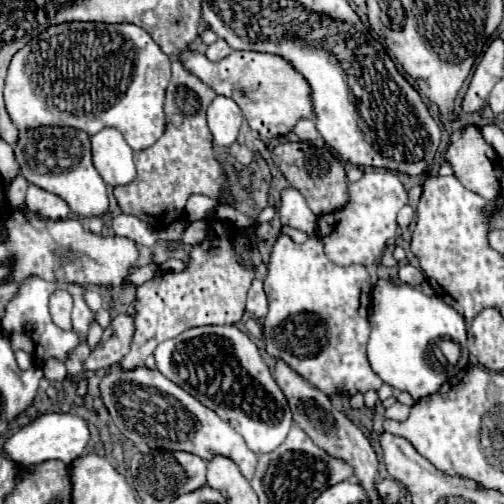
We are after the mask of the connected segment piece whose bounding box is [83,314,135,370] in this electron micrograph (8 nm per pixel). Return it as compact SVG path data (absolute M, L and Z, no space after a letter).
M119 314L111 320L111 334L109 328L103 330L101 342L91 350L91 356L85 360L85 370L101 370L121 362L121 358L129 352L131 336L133 336L133 316Z

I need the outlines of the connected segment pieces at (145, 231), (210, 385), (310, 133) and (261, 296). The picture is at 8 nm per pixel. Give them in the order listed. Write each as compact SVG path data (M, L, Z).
M119 214L113 218L113 232L117 236L133 240L139 246L153 246L157 242L157 230L153 230L137 216L129 216L129 214Z
M237 326L191 328L159 344L155 358L163 376L229 422L255 454L273 452L285 440L293 424L285 394L275 384L257 346Z
M299 120L297 126L295 126L295 134L297 134L299 140L303 140L303 142L311 142L311 140L315 140L315 138L319 136L313 120Z
M253 280L249 294L247 294L247 310L257 316L257 318L265 318L267 314L267 294L263 290L263 282L261 280Z

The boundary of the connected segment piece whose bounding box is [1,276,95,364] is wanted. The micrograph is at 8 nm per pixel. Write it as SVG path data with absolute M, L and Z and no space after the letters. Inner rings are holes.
M33 276L25 284L21 284L19 294L7 304L7 312L1 318L1 326L3 326L3 334L11 340L13 350L21 348L21 350L29 352L37 364L43 364L49 358L65 360L69 350L75 348L81 340L85 340L91 320L95 320L95 314L85 304L81 286L77 286L77 284L63 284L63 282L47 282L47 280L41 280L41 278ZM55 290L67 290L73 296L73 312L71 312L73 332L65 332L57 324L53 324L53 320L49 318L49 296Z

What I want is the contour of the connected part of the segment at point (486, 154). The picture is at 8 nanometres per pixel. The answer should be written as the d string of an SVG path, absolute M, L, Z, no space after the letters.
M467 126L463 136L459 138L459 142L451 142L445 160L453 166L455 178L471 192L483 196L483 198L497 198L501 194L501 186L499 186L499 178L503 174L501 168L501 160L497 156L497 152L483 140L481 130L477 126Z

